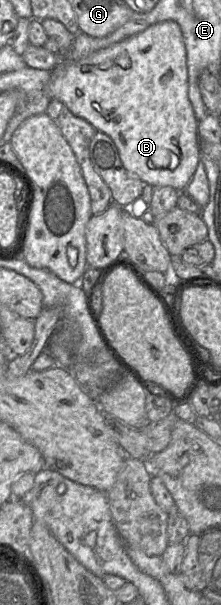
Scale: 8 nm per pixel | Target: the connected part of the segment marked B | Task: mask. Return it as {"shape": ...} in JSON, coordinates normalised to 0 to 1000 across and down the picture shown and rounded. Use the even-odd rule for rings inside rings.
{"shape":[[[738,35],[674,43],[652,51],[570,63],[498,78],[430,84],[335,104],[262,104],[253,119],[231,124],[208,150],[226,162],[249,162],[299,174],[339,190],[403,202],[434,217],[484,221],[520,236],[557,274],[652,302],[688,307],[774,307],[805,316],[833,316],[864,298],[905,264],[896,235],[896,202],[869,172],[851,160],[846,94],[833,63],[814,41],[792,35]]]}

